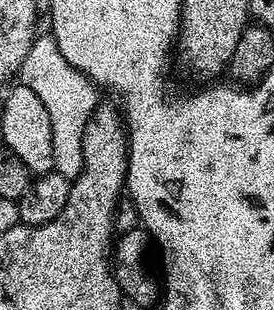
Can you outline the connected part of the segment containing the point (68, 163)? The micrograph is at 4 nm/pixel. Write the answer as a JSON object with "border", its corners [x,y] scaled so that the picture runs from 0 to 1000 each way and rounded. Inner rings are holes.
{"border":[[[146,113],[120,132],[66,248],[84,274],[124,294],[124,306],[139,306],[139,319],[153,319],[153,332],[168,332],[168,358],[182,358],[182,397],[197,423],[201,555],[270,577],[307,548],[299,448],[307,413],[358,335],[354,277],[310,235],[241,197],[241,177],[226,177],[186,113]]]}

